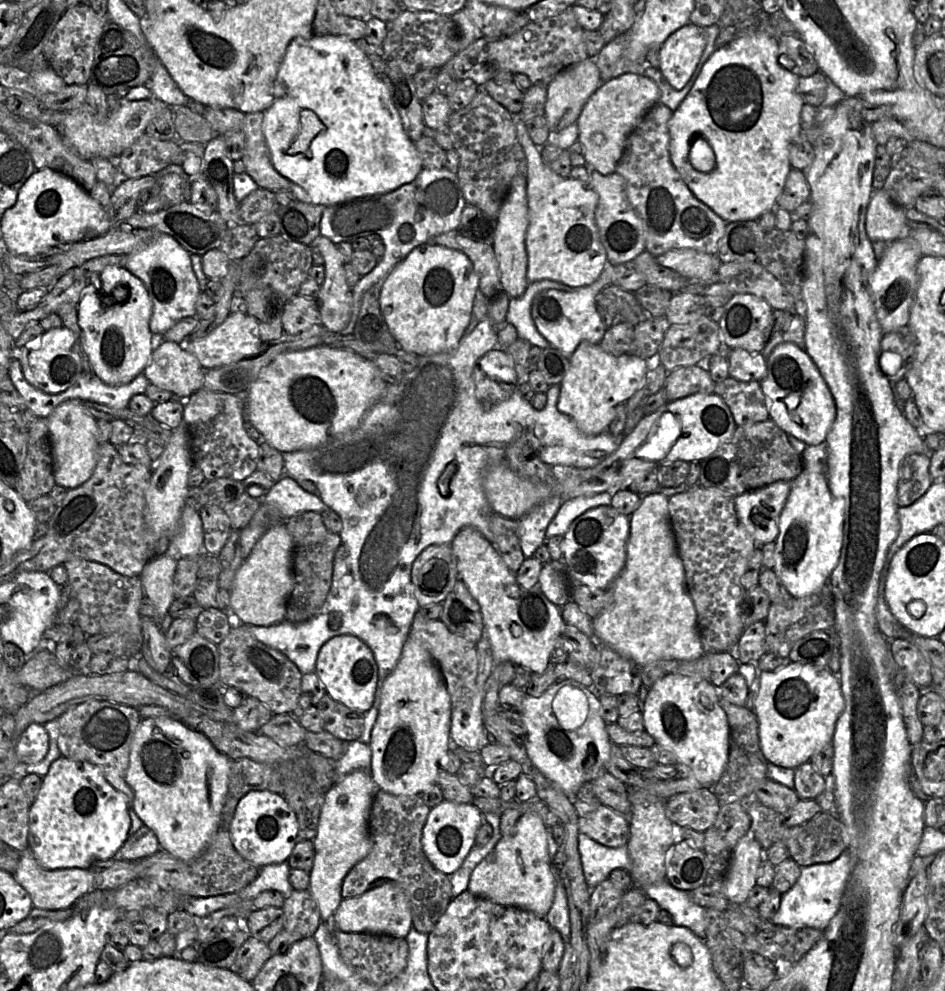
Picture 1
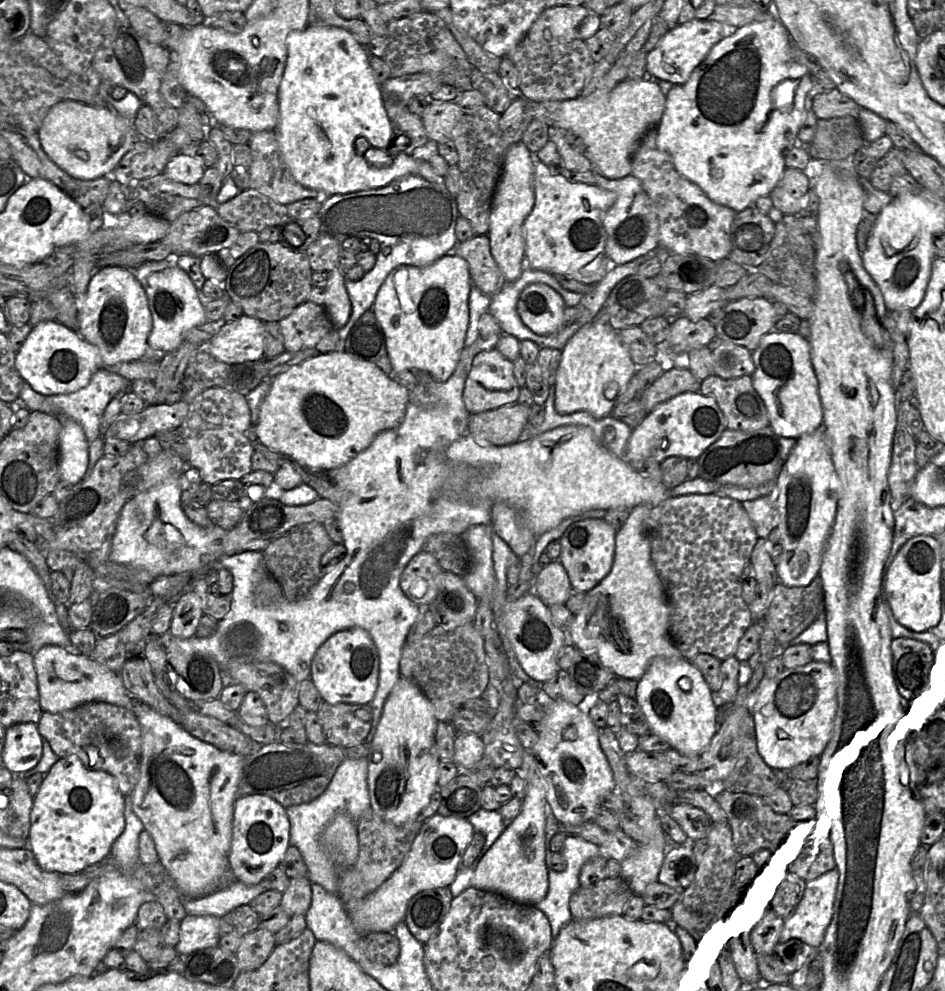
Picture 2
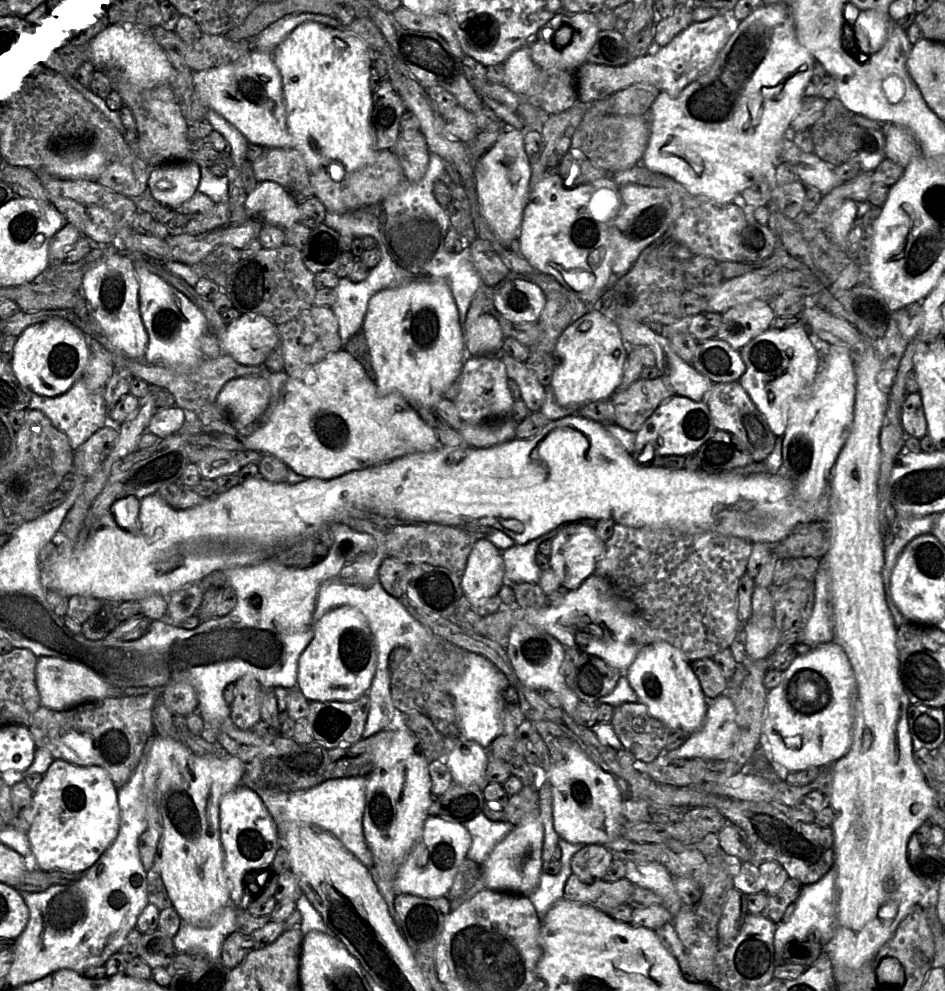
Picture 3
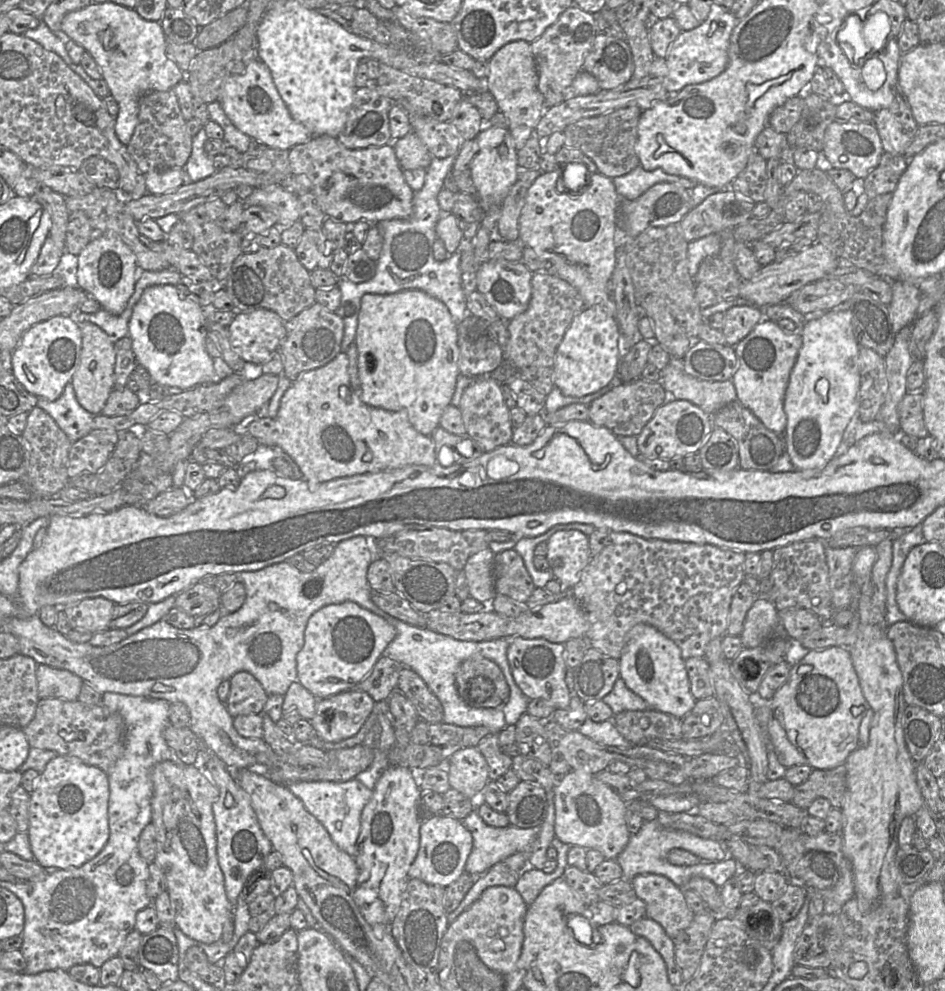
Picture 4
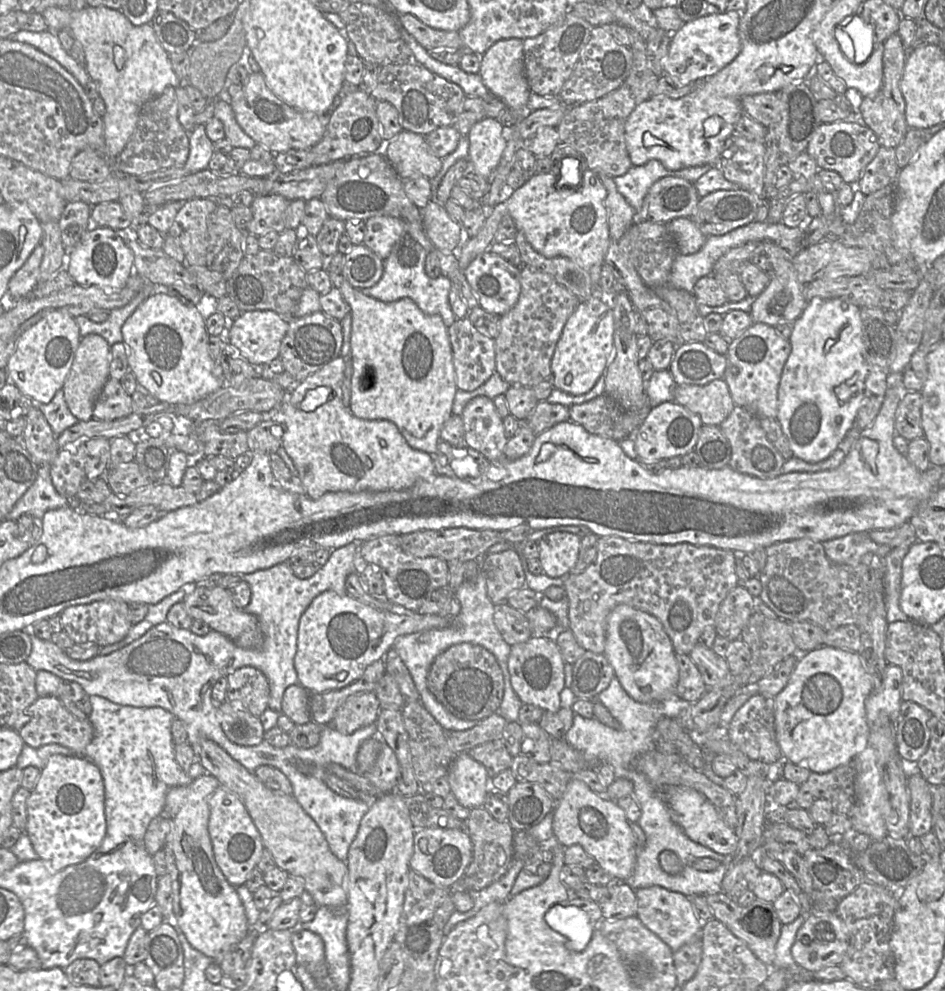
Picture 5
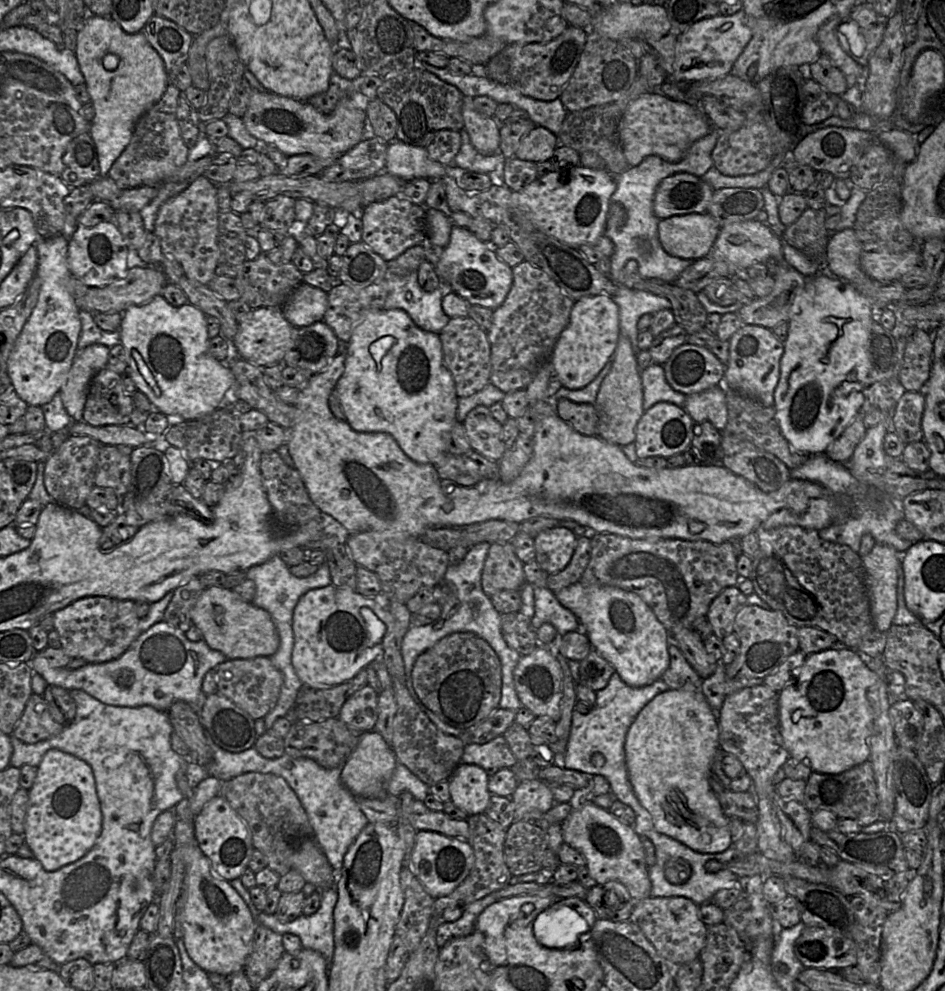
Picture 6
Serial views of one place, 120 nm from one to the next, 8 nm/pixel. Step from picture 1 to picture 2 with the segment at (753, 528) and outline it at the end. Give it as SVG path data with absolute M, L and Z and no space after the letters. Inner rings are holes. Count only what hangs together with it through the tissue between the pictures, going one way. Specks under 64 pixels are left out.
M775 495L763 496L741 503L754 524L759 538L767 538L771 531L778 526Z

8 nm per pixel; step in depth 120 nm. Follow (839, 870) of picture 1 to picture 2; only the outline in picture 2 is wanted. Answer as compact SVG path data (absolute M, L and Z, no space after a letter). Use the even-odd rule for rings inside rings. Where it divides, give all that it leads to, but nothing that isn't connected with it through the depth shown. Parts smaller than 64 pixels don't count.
M834 868L813 880L806 881L801 898L783 921L779 941L797 938L806 946L819 948L823 941L825 930L833 915L833 905L838 879L838 870Z

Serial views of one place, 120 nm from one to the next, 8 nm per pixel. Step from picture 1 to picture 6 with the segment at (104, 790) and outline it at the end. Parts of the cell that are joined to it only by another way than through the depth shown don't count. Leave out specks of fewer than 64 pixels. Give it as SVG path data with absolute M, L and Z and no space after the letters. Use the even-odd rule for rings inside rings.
M57 749L48 750L37 766L37 773L28 790L24 843L31 849L46 871L56 871L82 858L95 844L102 827L102 813L91 766L82 759Z

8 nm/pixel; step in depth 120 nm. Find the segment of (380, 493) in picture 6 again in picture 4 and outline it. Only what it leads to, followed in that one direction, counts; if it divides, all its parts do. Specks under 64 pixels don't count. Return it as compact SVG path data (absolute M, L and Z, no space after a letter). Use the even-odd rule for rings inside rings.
M338 353L325 366L302 373L291 382L280 401L274 420L275 430L278 432L276 446L293 459L308 483L319 484L357 474L411 465L432 466L437 463L432 435L426 436L416 431L406 412L371 407L361 400L361 388L356 391L350 383L346 353Z

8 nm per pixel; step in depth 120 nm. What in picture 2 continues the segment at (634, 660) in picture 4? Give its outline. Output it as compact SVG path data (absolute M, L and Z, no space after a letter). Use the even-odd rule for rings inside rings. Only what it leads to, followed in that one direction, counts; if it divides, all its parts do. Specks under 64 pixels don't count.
M654 658L645 674L638 680L636 700L649 723L650 734L660 736L669 742L673 749L685 755L699 756L707 750L718 730L718 709L722 703L716 700L716 693L712 693L700 670L685 658ZM682 678L690 680L692 687L689 691L680 687L679 680Z

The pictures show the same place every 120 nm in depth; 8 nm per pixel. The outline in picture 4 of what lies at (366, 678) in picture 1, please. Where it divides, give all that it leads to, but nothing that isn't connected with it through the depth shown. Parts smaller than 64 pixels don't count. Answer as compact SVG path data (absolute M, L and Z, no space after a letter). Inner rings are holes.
M354 602L324 606L313 613L307 622L304 644L296 657L298 682L317 699L351 690L368 676L395 636L396 629L393 625Z

